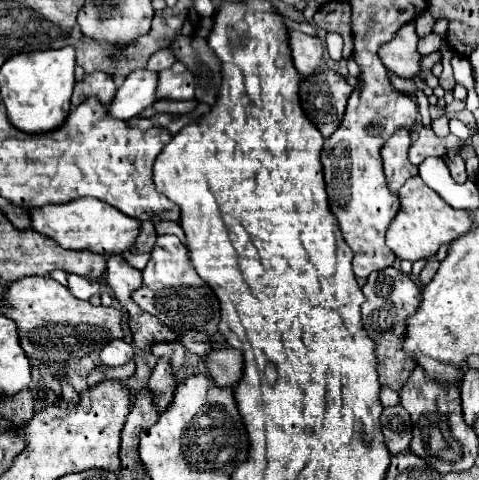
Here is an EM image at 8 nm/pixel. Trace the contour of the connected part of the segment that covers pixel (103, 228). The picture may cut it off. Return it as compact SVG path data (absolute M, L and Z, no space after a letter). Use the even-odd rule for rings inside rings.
M79 198L69 204L53 204L43 208L31 208L29 210L31 228L51 240L55 240L61 248L67 250L91 250L103 256L109 256L113 252L127 252L129 246L135 242L139 234L139 220L133 220L129 216L123 216L123 212L111 208L109 204L103 204L95 198Z

